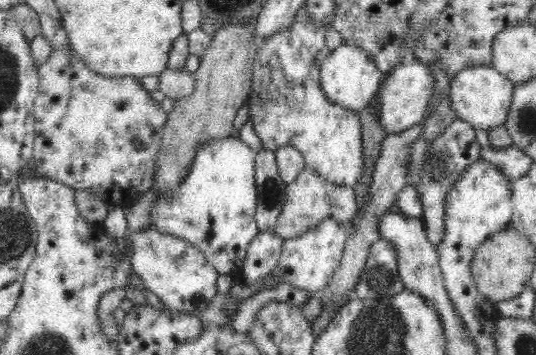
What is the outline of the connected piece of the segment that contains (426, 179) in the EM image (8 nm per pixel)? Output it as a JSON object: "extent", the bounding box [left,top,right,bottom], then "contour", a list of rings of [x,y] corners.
{"extent":[407,119,481,245],"contour":[[[461,119],[453,121],[433,143],[424,141],[422,135],[413,143],[407,169],[407,186],[419,190],[423,204],[423,224],[432,244],[439,245],[443,239],[446,191],[460,178],[465,168],[480,160],[481,148],[475,138],[475,128]]]}

